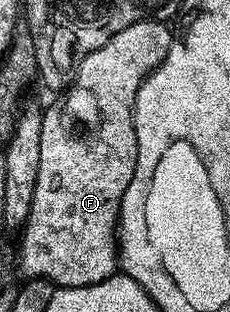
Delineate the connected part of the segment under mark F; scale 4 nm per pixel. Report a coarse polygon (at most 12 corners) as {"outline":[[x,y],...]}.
{"outline":[[152,17],[43,111],[19,251],[56,288],[116,274],[135,98],[167,61]]}

